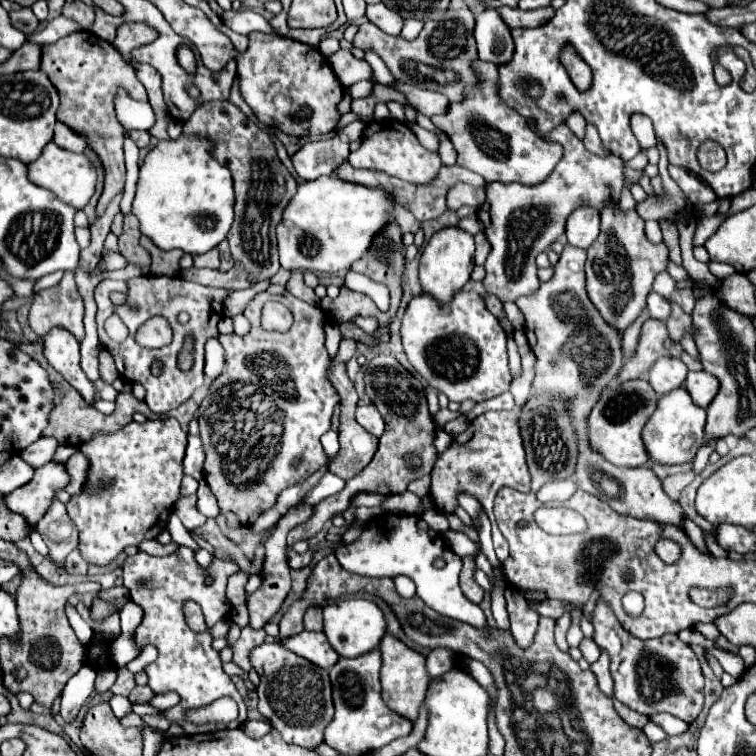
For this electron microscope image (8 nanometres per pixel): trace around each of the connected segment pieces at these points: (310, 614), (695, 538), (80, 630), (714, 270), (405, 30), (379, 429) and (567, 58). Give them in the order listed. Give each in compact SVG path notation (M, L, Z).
M310 607L304 613L304 629L308 631L322 631L322 611Z
M690 519L684 521L684 529L686 529L690 541L692 541L702 553L708 553L708 555L710 555L710 551L708 551L708 547L706 547L706 539L704 539L704 535L702 535L702 529L700 529L696 523L692 523Z
M67 605L65 612L68 617L69 623L79 641L83 645L87 645L92 635L91 627L82 619L81 616L79 616L79 613L74 607Z
M710 261L708 267L710 272L719 278L725 278L729 276L730 273L734 273L734 269L732 269L728 263Z
M406 19L400 35L402 35L404 39L416 39L422 27L424 27L424 21L408 21L408 19Z
M364 405L356 409L356 421L374 437L380 437L384 433L384 421L374 405Z
M564 45L562 53L560 53L560 63L568 63L568 75L572 79L572 83L582 91L588 89L592 85L592 73L590 67L586 65L586 61L576 53L576 49L572 49L572 45Z

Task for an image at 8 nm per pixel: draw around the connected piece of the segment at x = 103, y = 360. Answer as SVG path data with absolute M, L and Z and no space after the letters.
M100 351L100 379L104 381L104 383L114 383L120 375L116 373L116 367L114 367L114 361L112 361L112 357L108 355L108 351Z

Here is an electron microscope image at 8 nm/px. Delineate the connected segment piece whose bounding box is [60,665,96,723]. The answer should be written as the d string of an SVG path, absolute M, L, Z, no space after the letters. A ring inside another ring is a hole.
M84 665L64 687L64 695L62 695L62 707L60 713L66 719L66 723L72 723L78 709L84 705L84 701L90 697L92 689L94 689L94 679L96 679L96 671L88 669L88 665Z

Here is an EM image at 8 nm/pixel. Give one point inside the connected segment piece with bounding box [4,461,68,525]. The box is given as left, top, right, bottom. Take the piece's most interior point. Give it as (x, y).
(32, 500)

